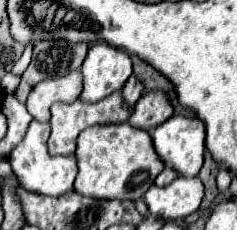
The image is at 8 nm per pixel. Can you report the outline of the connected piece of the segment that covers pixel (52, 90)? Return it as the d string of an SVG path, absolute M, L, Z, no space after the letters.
M70 71L64 77L58 79L48 79L38 83L34 91L28 95L26 109L30 115L38 121L48 121L50 119L50 105L56 101L70 103L76 101L82 93L82 73L80 71Z

